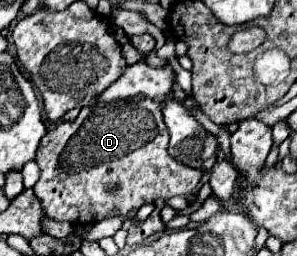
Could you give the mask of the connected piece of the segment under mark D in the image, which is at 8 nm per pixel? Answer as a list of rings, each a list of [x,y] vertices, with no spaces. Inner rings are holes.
[[[144,98],[140,102],[130,102],[130,100],[120,100],[120,102],[94,102],[94,104],[84,106],[80,110],[80,114],[72,122],[60,122],[56,128],[52,128],[52,130],[48,130],[44,134],[44,138],[40,142],[40,148],[38,148],[38,154],[36,154],[36,162],[38,162],[42,174],[40,174],[38,184],[34,186],[34,192],[36,192],[36,196],[40,200],[40,206],[42,206],[42,210],[44,210],[44,214],[48,218],[52,218],[52,220],[66,220],[66,222],[72,222],[72,224],[94,224],[94,222],[100,222],[104,216],[110,216],[114,208],[116,208],[118,214],[128,214],[132,208],[140,208],[140,206],[144,206],[148,202],[154,202],[158,198],[174,198],[174,196],[180,196],[180,194],[190,196],[196,190],[196,186],[198,186],[198,182],[202,178],[202,172],[196,170],[196,168],[190,168],[190,166],[184,166],[184,164],[176,162],[166,152],[166,148],[168,148],[168,130],[164,126],[164,120],[162,120],[160,104],[158,102],[154,102],[150,98]],[[116,184],[120,184],[118,192],[110,192],[108,186],[116,186]]]

